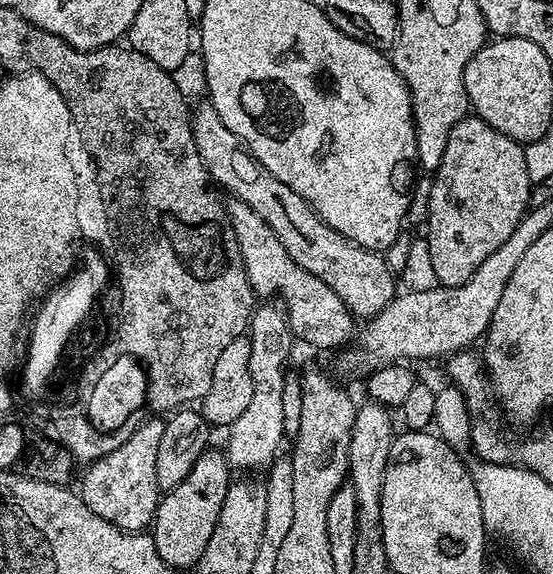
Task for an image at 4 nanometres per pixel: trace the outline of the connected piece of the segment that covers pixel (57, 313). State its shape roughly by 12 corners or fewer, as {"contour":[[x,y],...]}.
{"contour":[[96,246],[31,327],[21,391],[39,391],[109,265]]}

